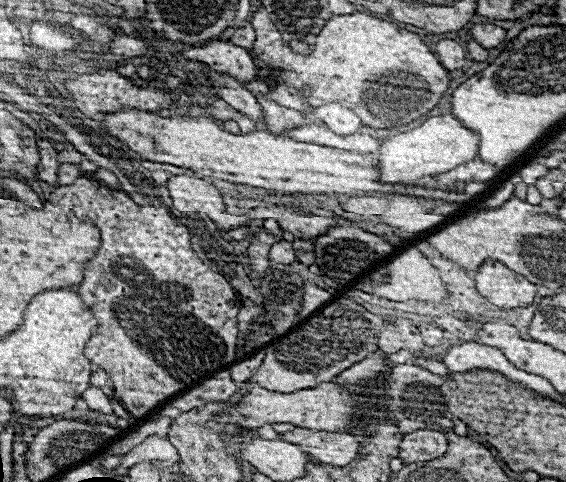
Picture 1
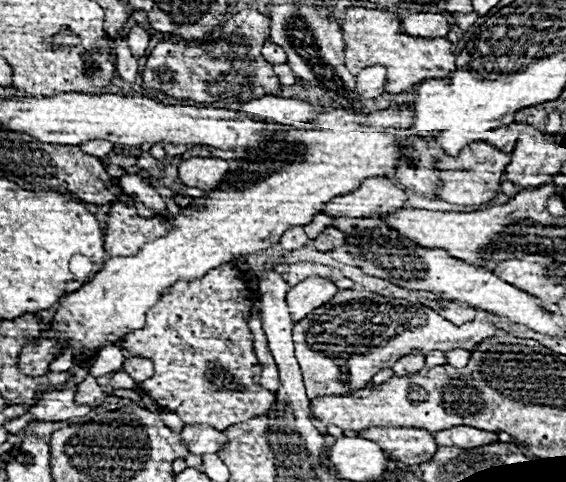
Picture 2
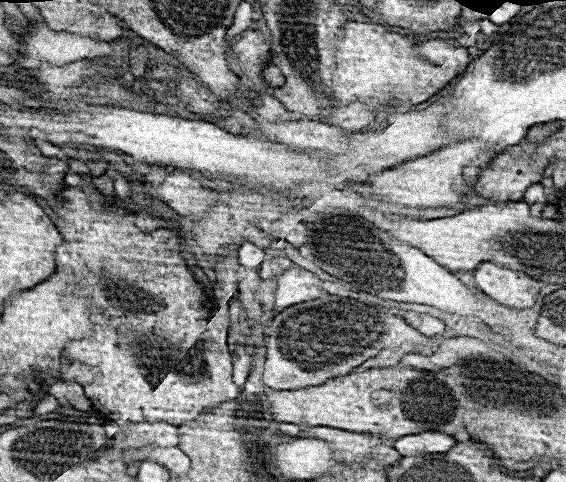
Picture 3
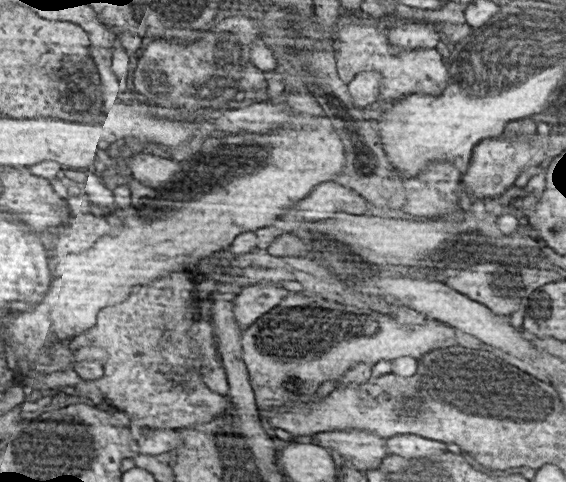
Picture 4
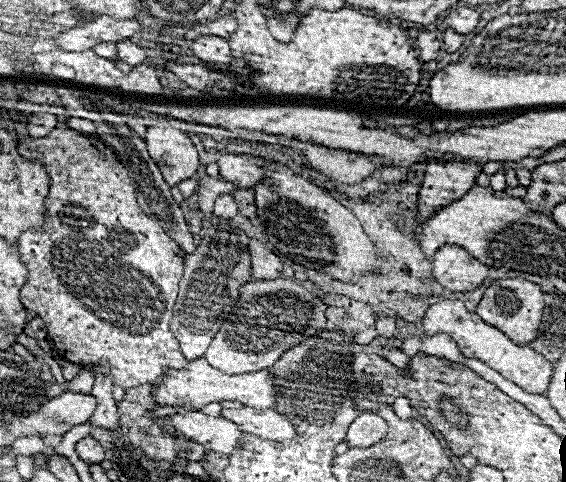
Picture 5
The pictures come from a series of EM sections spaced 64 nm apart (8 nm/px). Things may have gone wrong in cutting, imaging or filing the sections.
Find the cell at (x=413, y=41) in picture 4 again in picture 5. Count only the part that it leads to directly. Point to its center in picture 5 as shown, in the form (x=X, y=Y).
(x=430, y=48)

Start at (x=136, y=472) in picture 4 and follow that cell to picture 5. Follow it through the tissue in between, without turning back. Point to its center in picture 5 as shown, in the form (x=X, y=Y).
(x=89, y=450)

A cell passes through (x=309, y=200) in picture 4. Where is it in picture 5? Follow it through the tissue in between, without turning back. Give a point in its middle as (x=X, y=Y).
(x=236, y=169)

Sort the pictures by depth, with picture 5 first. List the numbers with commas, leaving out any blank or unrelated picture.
5, 1, 3, 2, 4

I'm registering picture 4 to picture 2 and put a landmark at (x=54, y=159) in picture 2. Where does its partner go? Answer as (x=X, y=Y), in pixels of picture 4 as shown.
(x=1, y=179)

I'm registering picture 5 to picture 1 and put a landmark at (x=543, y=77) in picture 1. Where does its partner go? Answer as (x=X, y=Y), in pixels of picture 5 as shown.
(x=514, y=62)

